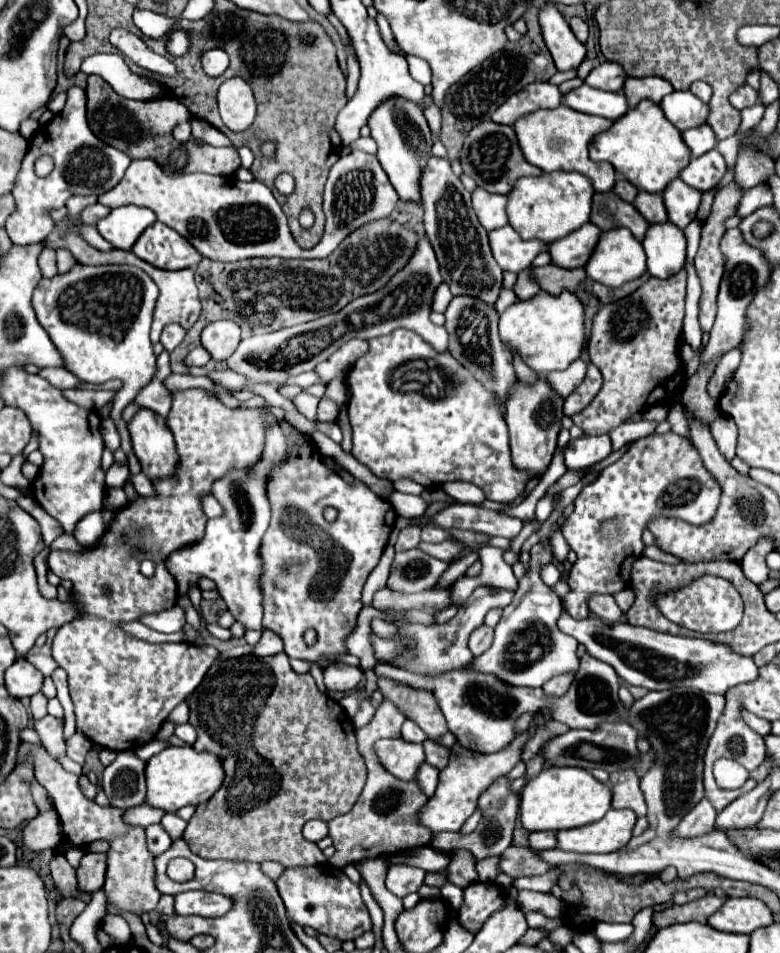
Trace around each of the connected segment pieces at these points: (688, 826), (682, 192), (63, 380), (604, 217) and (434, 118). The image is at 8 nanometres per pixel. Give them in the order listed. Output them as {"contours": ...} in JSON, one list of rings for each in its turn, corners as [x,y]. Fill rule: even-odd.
{"contours":[[[[702,799],[702,803],[698,803],[674,829],[676,837],[702,837],[702,835],[710,835],[714,831],[714,821],[716,821],[716,809]]],[[[674,179],[662,193],[666,209],[668,209],[668,219],[680,227],[686,229],[690,221],[696,219],[696,211],[700,205],[702,193],[696,191],[694,187],[686,185],[682,179]]],[[[52,367],[52,369],[42,369],[40,375],[44,375],[44,379],[48,379],[50,383],[54,383],[60,390],[75,388],[80,384],[80,380],[66,370],[64,367]]],[[[596,193],[592,205],[592,223],[596,223],[602,231],[610,231],[616,227],[626,227],[632,235],[642,241],[650,223],[636,211],[632,203],[618,199],[616,193]]],[[[426,95],[426,97],[424,97],[424,103],[426,103],[424,116],[427,119],[431,132],[437,137],[441,129],[440,111],[438,111],[438,107],[432,107],[432,99],[430,99],[430,95]]]]}

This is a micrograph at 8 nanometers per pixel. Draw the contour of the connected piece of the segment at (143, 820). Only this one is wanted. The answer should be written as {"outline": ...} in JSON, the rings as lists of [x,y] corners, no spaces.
{"outline":[[[140,805],[140,807],[134,807],[134,809],[128,809],[128,813],[124,815],[124,821],[126,823],[136,823],[136,825],[142,825],[142,827],[148,827],[152,823],[160,823],[162,817],[166,815],[164,809],[158,809],[158,807],[150,807],[150,805]]]}

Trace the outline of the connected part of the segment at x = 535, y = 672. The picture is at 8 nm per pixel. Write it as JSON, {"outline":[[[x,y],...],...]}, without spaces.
{"outline":[[[550,543],[546,547],[534,545],[530,549],[530,555],[530,571],[524,571],[524,567],[518,563],[512,565],[514,575],[518,579],[518,589],[514,593],[512,603],[504,609],[502,619],[494,629],[494,641],[490,649],[474,657],[466,667],[468,671],[494,675],[496,679],[514,687],[542,687],[554,675],[576,671],[580,661],[576,655],[576,639],[562,633],[556,625],[562,613],[560,597],[548,585],[544,585],[538,573],[542,563],[550,563]]]}

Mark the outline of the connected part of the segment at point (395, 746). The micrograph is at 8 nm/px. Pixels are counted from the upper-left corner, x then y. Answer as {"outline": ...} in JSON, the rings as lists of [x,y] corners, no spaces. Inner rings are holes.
{"outline":[[[378,739],[374,753],[380,765],[400,781],[412,781],[418,765],[424,761],[422,745],[406,743],[404,739]]]}

